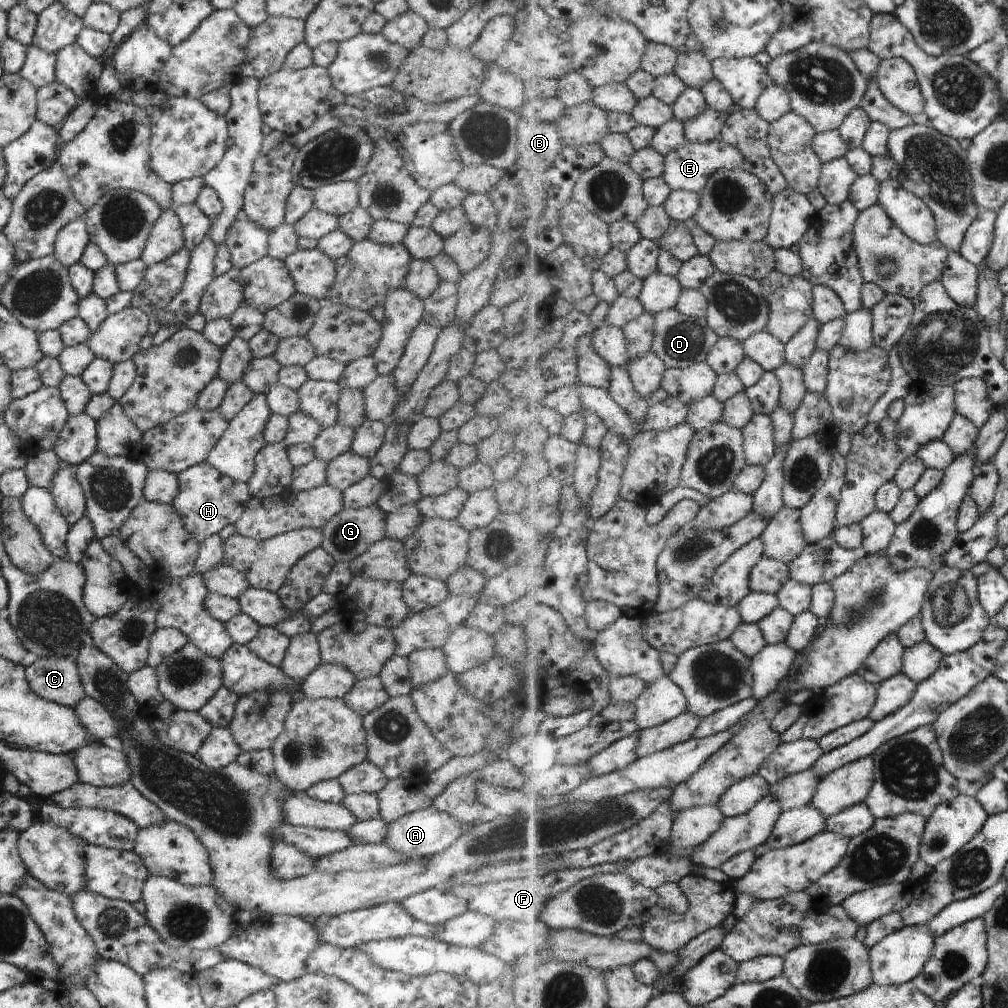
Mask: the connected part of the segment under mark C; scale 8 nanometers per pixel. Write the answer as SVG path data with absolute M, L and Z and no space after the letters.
M73 657L34 658L25 673L32 692L44 700L73 707L86 697Z

